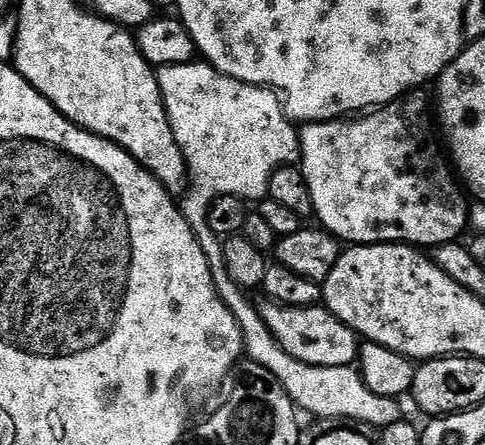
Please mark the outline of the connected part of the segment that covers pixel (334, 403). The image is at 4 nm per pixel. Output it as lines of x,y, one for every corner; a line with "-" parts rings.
209,63
198,64
164,65
157,70
156,76
189,176
207,193
196,194
194,205
185,206
186,219
207,255
220,299
242,328
245,356
276,375
284,391
303,414
343,417
346,423
363,421
366,425
377,427
403,420
404,413
398,406
399,402
392,397
376,395
376,391
367,387
357,368
348,365
316,367
294,359
276,340
268,323
264,323
259,306
246,298
249,297
247,290
238,286
232,275
228,275
228,263
224,263
224,242
214,234
208,220
212,199
265,198
270,192
270,180
274,173
283,167
293,166
302,156
302,146
299,130
296,125
294,129
289,121
291,118
275,90
232,79
213,69

